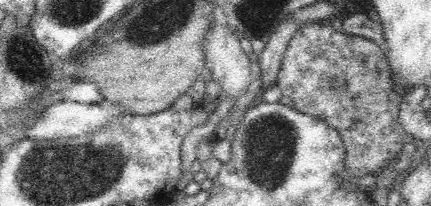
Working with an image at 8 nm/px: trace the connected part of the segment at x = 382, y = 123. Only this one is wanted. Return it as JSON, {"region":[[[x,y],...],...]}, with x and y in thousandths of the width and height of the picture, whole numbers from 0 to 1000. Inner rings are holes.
{"region":[[[766,102],[717,107],[689,141],[661,243],[640,408],[654,461],[680,485],[680,524],[698,549],[754,583],[791,660],[803,723],[798,806],[803,898],[824,898],[835,859],[875,850],[893,782],[921,777],[935,699],[951,660],[926,597],[926,505],[933,461],[916,442],[893,233],[870,214],[854,180],[805,165],[768,136]]]}

